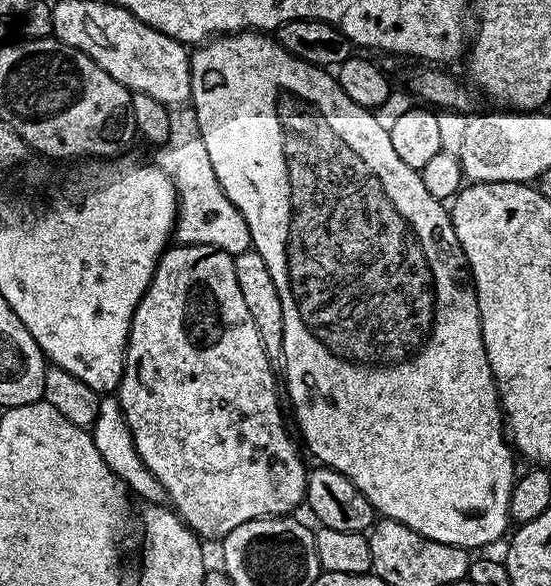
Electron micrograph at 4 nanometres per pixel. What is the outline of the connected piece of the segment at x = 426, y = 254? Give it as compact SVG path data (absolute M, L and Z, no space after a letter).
M240 32L240 33L237 33L237 34L225 34L225 35L222 35L222 36L215 36L215 37L212 37L212 38L211 38L211 39L210 39L210 41L208 41L208 42L207 42L207 43L206 43L206 44L203 44L203 45L200 45L200 46L199 46L199 47L198 47L198 49L196 49L196 50L199 50L199 51L197 51L197 52L196 52L196 51L194 51L194 53L192 53L192 54L191 54L191 100L190 100L190 105L191 105L191 106L192 106L192 107L193 107L193 109L194 109L194 110L195 110L195 112L196 112L196 114L197 114L197 124L198 124L198 125L199 125L199 127L200 127L200 128L201 128L201 140L205 140L205 148L206 148L206 149L207 149L207 150L208 150L208 152L209 152L209 160L210 160L210 162L211 162L211 163L212 163L212 164L213 164L213 172L217 172L217 180L218 180L218 181L219 181L219 183L220 183L220 184L221 184L221 188L222 188L222 189L223 189L223 191L224 191L224 192L225 192L225 196L229 196L229 200L233 200L233 204L234 204L234 205L235 205L235 206L236 206L236 207L237 207L237 209L238 209L238 210L239 210L239 211L240 211L240 212L241 212L241 216L245 216L245 224L249 224L249 232L250 232L250 233L251 233L251 245L252 245L252 247L253 247L253 248L254 248L254 250L255 250L255 251L257 251L257 252L258 252L258 253L259 253L259 254L260 254L260 255L261 255L261 257L262 257L262 258L263 258L263 259L264 259L264 260L265 260L265 265L267 265L267 267L268 267L268 268L269 268L269 272L270 272L270 274L271 274L271 275L272 275L272 276L273 276L273 284L277 284L277 293L279 293L279 295L281 295L281 312L282 312L282 314L283 314L283 315L284 315L284 316L285 316L285 340L284 340L284 341L283 341L283 356L282 356L282 359L281 359L281 365L283 365L283 374L282 374L282 370L281 370L281 378L282 378L282 381L283 381L283 378L284 378L284 380L285 380L285 381L287 381L287 390L286 390L286 386L285 386L285 398L286 398L286 401L287 401L287 398L288 398L288 400L289 400L289 401L291 401L291 406L292 406L292 408L293 408L293 409L295 409L295 422L296 422L296 424L297 424L297 425L299 425L299 430L300 430L300 432L301 432L301 433L303 433L303 442L304 442L304 443L303 443L303 442L302 442L302 445L303 445L303 446L304 446L304 447L305 447L305 450L306 450L306 446L305 446L305 445L307 445L307 450L308 450L308 451L307 451L307 450L306 450L306 453L307 453L307 454L308 454L308 455L310 455L310 454L309 454L309 453L311 453L311 454L312 454L312 456L313 456L313 457L315 457L315 458L316 458L316 460L317 460L317 461L316 461L316 463L318 463L318 465L319 465L319 466L327 466L327 467L329 467L329 468L330 468L330 469L331 469L331 470L336 470L336 471L337 471L337 472L341 472L341 476L345 476L345 477L346 477L346 478L348 478L348 479L349 479L349 481L350 481L350 482L352 482L352 483L353 483L353 484L354 484L354 486L356 486L356 487L357 487L357 489L359 489L359 490L360 490L360 491L361 491L361 492L362 492L362 494L363 494L363 495L364 495L364 496L365 496L365 500L369 500L369 504L370 504L370 505L371 505L371 506L372 506L372 508L373 508L373 509L375 509L375 513L376 513L376 515L379 515L379 516L382 516L382 517L383 517L383 518L391 518L391 519L392 519L392 520L394 520L394 522L400 522L400 523L401 523L401 524L405 524L405 525L406 525L406 526L408 526L408 527L409 527L409 528L413 528L413 532L417 532L417 533L418 533L418 534L420 534L420 535L421 535L421 536L425 536L425 537L426 537L426 538L428 538L428 539L429 539L429 540L437 540L437 541L438 541L438 542L440 542L440 543L441 543L441 544L453 544L453 545L454 545L454 546L462 546L462 547L464 547L464 548L472 548L472 547L471 547L471 546L487 546L487 545L489 545L489 544L490 544L490 542L495 542L495 541L497 541L497 540L498 540L498 538L499 538L499 537L501 537L501 536L502 536L502 534L503 534L503 533L505 533L505 534L504 534L504 535L506 535L506 534L507 534L507 533L508 533L508 530L507 530L507 526L508 526L508 527L509 527L509 519L510 519L510 516L511 516L511 513L510 513L510 512L509 512L509 500L510 500L510 499L511 499L511 490L512 490L512 488L513 488L513 487L514 487L514 486L515 486L515 479L516 479L516 477L517 477L517 469L516 469L516 470L515 470L515 458L516 458L516 455L515 455L515 454L514 454L514 453L513 453L513 446L512 446L512 443L511 443L511 442L510 442L510 441L509 441L509 438L508 438L508 435L507 435L507 434L506 434L506 433L505 433L505 419L504 419L504 417L503 417L503 408L502 408L502 406L500 406L500 405L499 405L499 393L498 393L498 392L497 392L497 388L496 388L496 387L495 387L495 377L494 377L494 376L493 376L493 372L492 372L492 371L491 371L491 369L490 369L490 368L489 368L489 356L485 356L485 340L484 340L484 339L483 339L483 337L482 337L482 336L481 336L481 312L480 312L480 311L479 311L479 309L478 309L478 308L477 308L477 296L476 296L476 295L475 295L475 284L474 284L474 282L472 282L472 280L471 280L471 270L470 270L470 269L469 269L469 267L467 267L467 257L466 257L466 256L465 256L465 252L464 252L464 251L463 251L463 249L462 249L462 248L461 248L461 244L460 244L460 243L459 243L459 241L458 241L458 240L457 240L457 232L453 232L453 224L452 224L452 223L451 223L451 215L450 215L450 213L449 213L449 210L448 210L448 207L447 207L447 206L446 206L446 205L444 205L444 203L441 203L441 202L438 202L438 201L437 201L437 200L436 200L436 199L435 199L435 197L433 197L433 196L432 196L432 195L430 195L430 193L429 193L429 192L428 192L428 191L427 191L427 189L425 189L425 183L423 183L423 181L422 181L422 180L421 180L421 176L420 176L420 175L419 175L419 171L417 171L417 170L414 170L414 169L413 169L413 168L409 168L409 164L404 164L404 163L403 163L403 161L401 161L401 159L399 159L399 157L397 157L397 152L396 152L396 151L395 151L395 149L394 149L394 148L393 148L393 144L392 144L392 142L391 142L391 141L389 141L389 132L388 132L388 131L385 131L385 129L383 129L383 128L381 128L381 127L380 127L380 125L379 125L379 124L377 124L377 120L376 120L376 119L375 119L375 115L374 115L374 113L372 113L372 111L370 111L370 110L367 110L367 109L365 109L365 107L363 107L363 106L359 106L359 105L358 105L358 104L356 104L356 102L354 102L354 101L353 101L353 100L349 100L349 96L345 96L345 92L344 92L344 91L343 91L343 90L342 90L342 89L341 89L341 87L339 87L339 80L338 80L338 77L336 77L336 75L335 75L335 74L334 74L334 73L331 73L331 72L328 72L328 71L327 71L327 70L326 70L326 69L324 69L324 67L322 67L322 66L314 66L314 65L313 65L313 64L309 64L309 63L308 63L308 62L306 62L306 61L305 61L305 60L301 60L301 59L300 59L300 58L298 58L298 57L297 57L297 56L293 56L293 55L292 55L292 54L291 54L291 53L289 53L289 51L288 51L288 50L286 50L286 48L285 48L285 47L283 47L283 45L282 45L282 44L281 44L281 43L280 43L280 42L279 42L279 41L278 41L278 40L276 40L276 39L275 39L275 38L274 38L274 37L272 37L272 35L271 35L271 34L270 34L270 33L267 33L267 32Z

